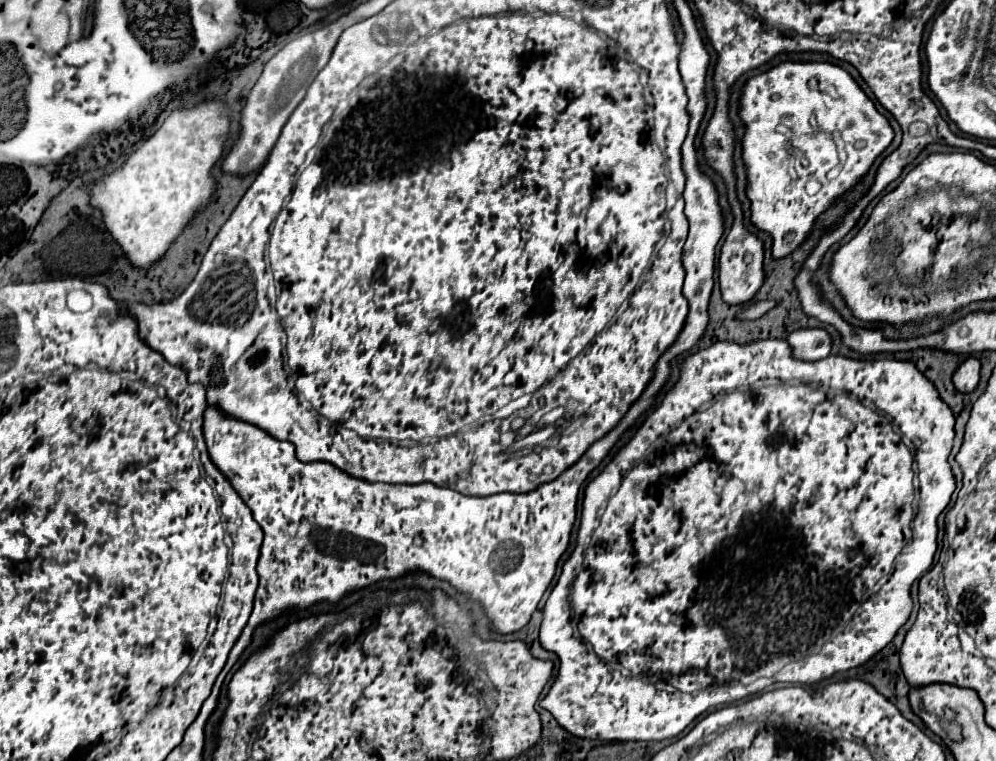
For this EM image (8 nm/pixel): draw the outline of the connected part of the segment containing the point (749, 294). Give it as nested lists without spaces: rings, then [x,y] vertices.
[[[736,211],[738,217],[734,217],[734,223],[730,227],[730,233],[726,235],[722,249],[720,249],[720,259],[718,259],[718,279],[720,279],[720,291],[722,299],[730,305],[744,305],[752,301],[754,293],[760,289],[764,281],[762,273],[762,259],[764,259],[764,249],[762,241],[758,241],[752,233],[748,233],[742,225],[742,213]]]

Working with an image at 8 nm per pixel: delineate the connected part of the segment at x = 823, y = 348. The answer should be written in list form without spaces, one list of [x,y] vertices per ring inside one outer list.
[[[806,327],[792,331],[788,335],[790,347],[794,349],[794,357],[802,357],[804,361],[818,361],[830,355],[832,337],[826,329],[820,327]]]

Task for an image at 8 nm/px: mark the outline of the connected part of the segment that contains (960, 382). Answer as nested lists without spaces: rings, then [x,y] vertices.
[[[968,357],[954,371],[952,379],[954,379],[954,385],[958,391],[962,391],[962,393],[974,391],[974,387],[978,385],[978,379],[980,379],[980,361],[974,357]]]

